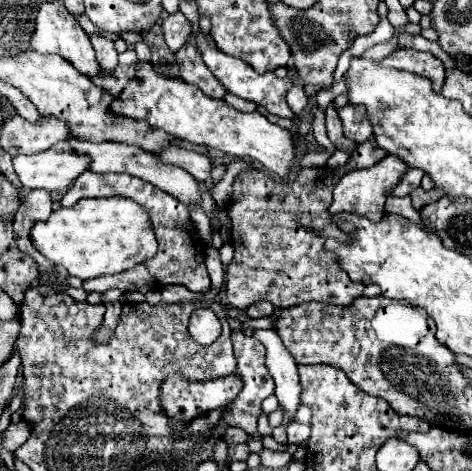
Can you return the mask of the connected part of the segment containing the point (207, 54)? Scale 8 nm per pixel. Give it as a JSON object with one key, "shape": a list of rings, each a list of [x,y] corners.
{"shape":[[[198,33],[196,39],[200,39],[200,51],[202,51],[202,59],[204,59],[206,67],[214,73],[214,77],[216,77],[232,95],[238,95],[238,97],[242,97],[242,99],[246,99],[246,101],[254,101],[254,103],[266,107],[268,113],[272,113],[272,115],[288,117],[288,119],[294,117],[294,113],[290,111],[290,107],[288,107],[288,103],[286,103],[286,99],[284,99],[284,97],[286,97],[286,91],[292,87],[292,81],[290,81],[288,77],[280,79],[280,77],[276,77],[274,73],[262,73],[262,75],[260,75],[260,73],[256,73],[248,63],[244,63],[242,59],[232,57],[232,55],[226,55],[226,53],[220,53],[218,47],[214,45],[214,41],[212,41],[212,39],[204,39],[202,33]]]}

